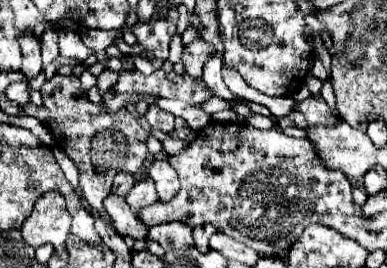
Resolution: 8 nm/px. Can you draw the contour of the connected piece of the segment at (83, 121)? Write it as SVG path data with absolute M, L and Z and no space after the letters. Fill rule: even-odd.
M55 74L51 80L43 84L41 96L43 106L35 106L31 102L23 104L27 116L41 120L51 130L63 152L75 162L75 166L79 168L79 188L83 190L83 196L89 202L89 206L97 212L105 210L103 200L111 192L115 174L135 174L143 166L147 158L145 140L149 138L149 134L141 128L139 122L115 122L115 112L107 110L105 106L93 104L87 98L87 88L75 74Z

